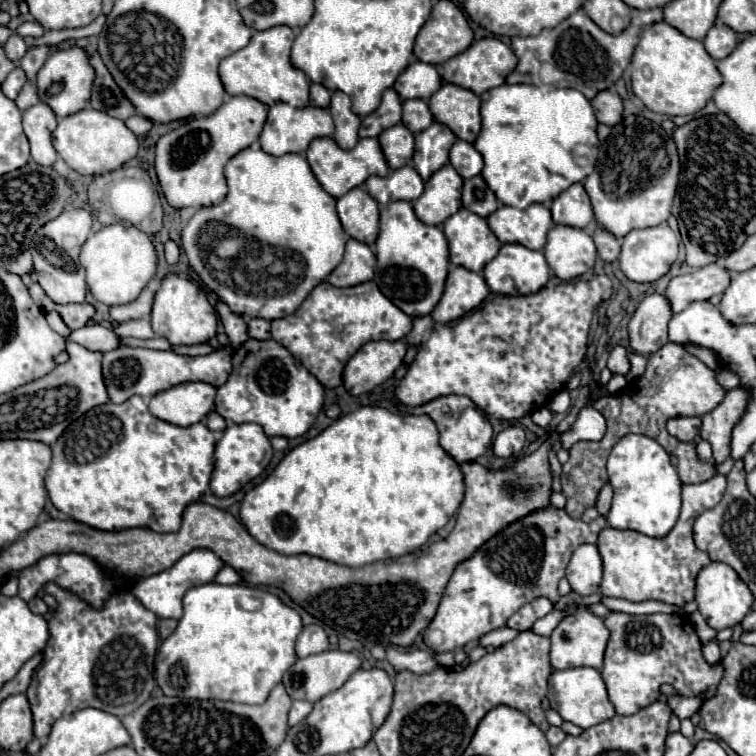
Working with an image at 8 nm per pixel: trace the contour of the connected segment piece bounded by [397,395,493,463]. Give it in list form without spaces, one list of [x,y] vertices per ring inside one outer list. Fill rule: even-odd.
[[[445,395],[445,397],[437,397],[421,407],[415,409],[407,409],[401,403],[397,405],[402,412],[412,415],[429,415],[437,429],[439,429],[439,445],[457,461],[457,463],[465,463],[465,461],[475,461],[477,457],[481,457],[493,441],[493,427],[487,419],[487,415],[469,399],[469,397],[461,397],[461,395]],[[455,405],[463,405],[463,409],[455,407]]]

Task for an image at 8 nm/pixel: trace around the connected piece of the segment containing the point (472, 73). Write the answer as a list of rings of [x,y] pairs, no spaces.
[[[483,37],[479,41],[475,41],[467,51],[463,51],[461,55],[455,55],[453,59],[445,61],[441,67],[439,67],[439,73],[441,77],[447,81],[447,83],[453,83],[453,85],[459,85],[459,87],[465,87],[477,95],[493,89],[493,87],[499,87],[505,83],[507,75],[517,67],[517,57],[515,53],[511,51],[511,47],[507,47],[503,41],[495,39],[495,37]]]

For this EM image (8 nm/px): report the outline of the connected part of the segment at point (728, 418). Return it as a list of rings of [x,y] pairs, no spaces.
[[[737,387],[725,395],[721,405],[717,405],[711,413],[703,415],[703,425],[699,429],[699,435],[703,441],[711,445],[715,463],[723,463],[729,457],[731,429],[741,419],[747,401],[749,401],[749,391]]]

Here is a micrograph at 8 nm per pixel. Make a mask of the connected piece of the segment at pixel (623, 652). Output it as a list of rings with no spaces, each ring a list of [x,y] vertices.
[[[611,611],[605,617],[611,631],[605,665],[601,677],[607,685],[609,701],[619,715],[633,715],[653,703],[661,693],[661,683],[671,683],[679,695],[693,697],[703,693],[713,695],[721,679],[721,665],[707,665],[701,655],[701,643],[693,631],[693,623],[685,615],[627,615]]]

